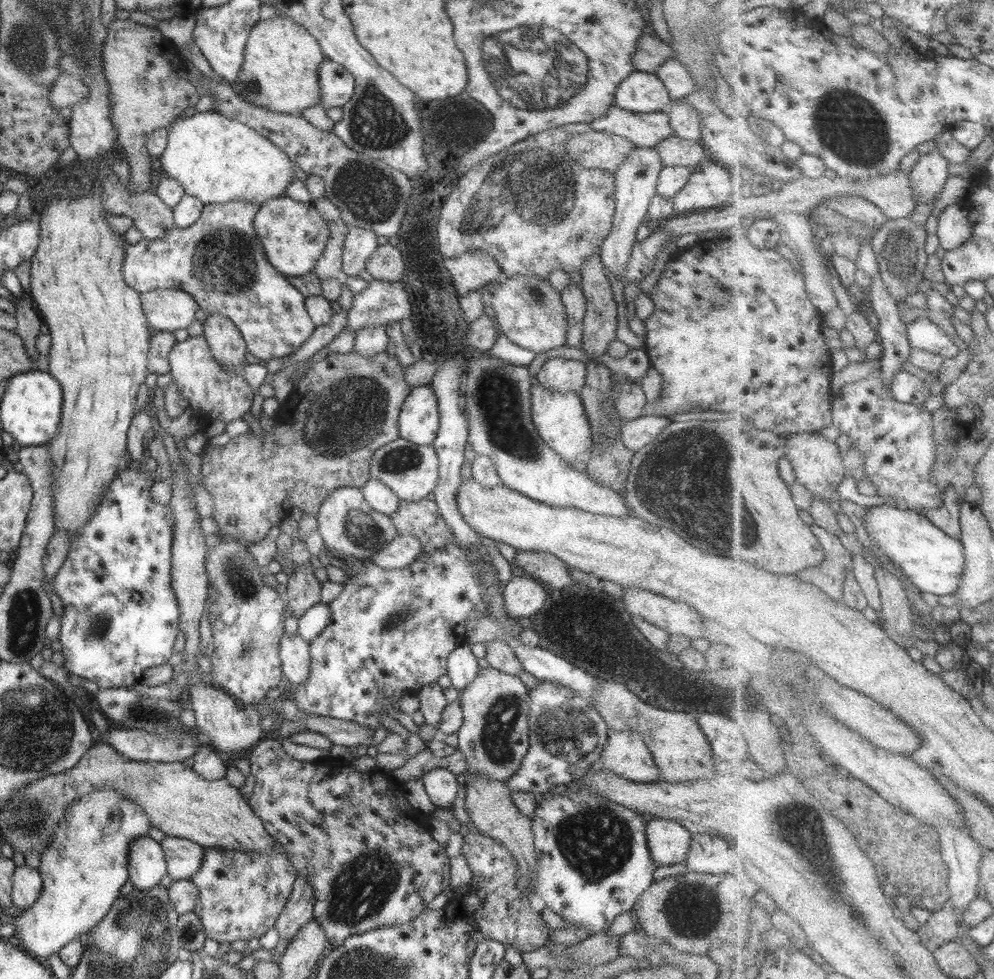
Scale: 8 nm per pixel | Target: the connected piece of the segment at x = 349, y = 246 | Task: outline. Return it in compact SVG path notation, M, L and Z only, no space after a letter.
M351 226L344 237L342 272L344 276L358 275L366 261L378 248L378 235L360 227Z

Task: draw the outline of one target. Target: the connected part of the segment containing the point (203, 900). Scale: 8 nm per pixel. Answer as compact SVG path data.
M274 840L274 852L270 854L204 848L202 866L190 878L198 887L198 904L192 911L200 917L206 938L219 943L259 938L275 926L297 876L296 868L278 840Z

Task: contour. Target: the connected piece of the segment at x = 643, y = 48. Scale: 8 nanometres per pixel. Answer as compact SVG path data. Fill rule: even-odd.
M649 32L637 41L632 63L635 71L655 74L658 66L664 65L675 56L677 54L670 45Z

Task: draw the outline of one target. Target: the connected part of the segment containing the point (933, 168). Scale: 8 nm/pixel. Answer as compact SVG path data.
M937 147L927 155L922 155L913 169L910 176L918 204L934 204L951 178L950 160Z

